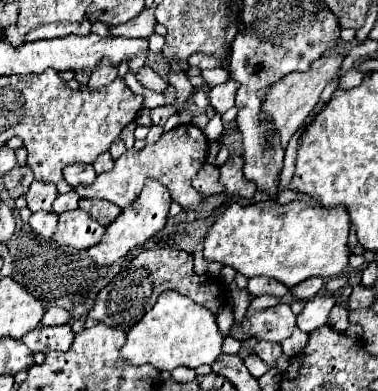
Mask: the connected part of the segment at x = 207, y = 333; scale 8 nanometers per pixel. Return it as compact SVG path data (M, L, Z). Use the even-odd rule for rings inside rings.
M164 291L156 305L130 329L126 345L122 347L122 357L134 365L150 363L160 371L174 371L180 365L196 369L198 365L210 365L222 353L222 341L224 335L210 309L178 291Z

